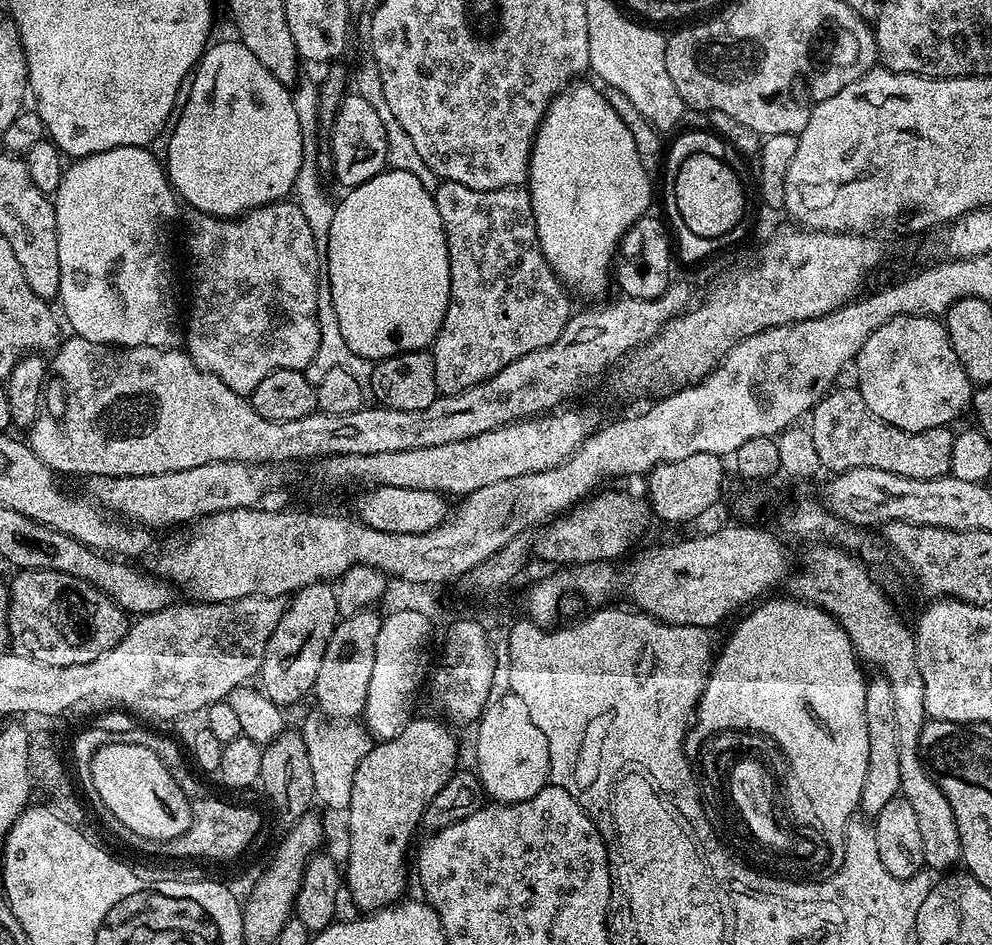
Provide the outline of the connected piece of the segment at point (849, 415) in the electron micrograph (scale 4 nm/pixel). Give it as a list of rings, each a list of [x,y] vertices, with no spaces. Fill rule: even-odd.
[[[849,386],[831,389],[810,413],[810,431],[818,449],[821,469],[837,474],[855,467],[870,467],[900,474],[903,478],[940,479],[951,473],[951,448],[954,432],[951,427],[907,432],[890,426],[866,406],[859,388]]]

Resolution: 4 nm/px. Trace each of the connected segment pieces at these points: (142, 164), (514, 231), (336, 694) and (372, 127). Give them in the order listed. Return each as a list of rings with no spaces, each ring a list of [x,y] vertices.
[[[118,146],[118,147],[117,147],[117,148],[115,148],[115,149],[114,149],[114,150],[102,150],[102,151],[101,151],[101,152],[99,152],[99,153],[98,153],[98,154],[90,154],[90,155],[89,155],[89,156],[82,156],[82,157],[79,157],[79,158],[76,158],[76,159],[73,159],[73,160],[72,160],[72,161],[71,161],[71,163],[69,163],[69,164],[68,164],[68,165],[67,165],[67,167],[65,167],[65,168],[64,168],[64,169],[63,169],[63,172],[62,172],[62,174],[61,174],[61,184],[60,184],[60,185],[59,185],[59,186],[58,186],[58,188],[57,188],[57,190],[56,190],[56,192],[55,192],[55,195],[54,195],[54,203],[55,203],[55,205],[56,205],[56,229],[57,229],[57,230],[58,230],[58,266],[59,266],[59,267],[60,267],[60,295],[59,295],[59,297],[58,297],[58,304],[61,304],[61,306],[62,306],[62,307],[64,307],[64,316],[65,316],[65,317],[64,317],[64,316],[63,316],[63,319],[64,319],[64,320],[65,320],[65,321],[66,321],[66,324],[67,324],[67,320],[66,320],[66,319],[68,319],[68,324],[69,324],[69,326],[70,326],[70,327],[72,327],[72,329],[71,329],[71,331],[72,331],[72,332],[73,332],[73,333],[75,333],[75,335],[78,335],[78,336],[81,336],[81,337],[82,337],[82,338],[86,338],[86,339],[87,339],[87,340],[89,340],[89,341],[90,341],[90,342],[98,342],[98,343],[99,343],[99,344],[110,344],[110,345],[113,345],[113,346],[115,346],[115,347],[117,347],[117,348],[137,348],[137,347],[138,347],[138,346],[150,346],[150,347],[151,347],[151,348],[170,348],[170,349],[175,349],[175,348],[176,348],[176,347],[177,347],[177,345],[179,345],[179,344],[176,344],[176,343],[178,343],[178,342],[179,342],[179,340],[180,340],[180,343],[181,343],[181,340],[182,340],[182,332],[181,332],[181,329],[180,329],[180,332],[179,332],[179,330],[178,330],[178,329],[176,329],[176,292],[175,292],[175,290],[174,290],[174,289],[172,289],[172,256],[171,256],[171,254],[170,254],[170,253],[168,253],[168,232],[167,232],[167,230],[166,230],[166,229],[164,229],[164,228],[168,228],[168,227],[170,227],[170,226],[171,226],[171,224],[172,224],[172,223],[174,223],[174,222],[175,222],[175,220],[176,220],[176,204],[177,204],[177,205],[178,205],[178,197],[177,197],[177,195],[176,195],[176,193],[175,193],[175,192],[173,192],[173,191],[172,191],[172,185],[171,185],[171,184],[169,184],[169,182],[168,182],[168,174],[167,174],[167,171],[166,171],[166,168],[165,168],[165,165],[164,165],[164,164],[163,164],[163,163],[161,163],[161,161],[160,161],[160,164],[159,164],[159,162],[158,162],[158,161],[156,161],[156,156],[155,156],[155,154],[154,154],[154,153],[152,153],[152,150],[149,150],[149,149],[148,149],[148,148],[139,148],[139,147],[138,147],[138,146]]]
[[[446,180],[436,187],[434,195],[438,206],[438,214],[442,217],[442,226],[444,227],[446,246],[448,247],[450,300],[442,326],[438,330],[436,339],[430,345],[430,351],[434,358],[436,391],[439,395],[445,396],[446,394],[458,394],[470,386],[478,386],[478,382],[486,382],[486,378],[498,374],[498,370],[502,370],[502,366],[510,366],[510,362],[522,358],[522,354],[530,354],[530,350],[542,350],[542,346],[550,346],[550,342],[554,342],[554,338],[558,338],[562,334],[566,322],[574,314],[574,307],[572,308],[571,302],[568,301],[568,296],[570,297],[569,289],[561,284],[560,279],[554,274],[554,270],[548,265],[540,249],[538,234],[534,226],[534,212],[527,187],[503,188],[502,190],[470,190],[470,186],[462,186],[462,182]]]
[[[361,610],[337,623],[330,634],[326,654],[322,654],[322,666],[318,669],[314,689],[319,715],[330,720],[352,722],[363,713],[370,678],[374,675],[374,650],[381,619],[381,613],[376,613],[376,610]]]
[[[355,94],[345,95],[330,133],[332,172],[341,184],[341,189],[356,188],[362,182],[374,178],[379,172],[385,171],[388,162],[388,131],[386,122],[380,117],[378,110],[374,110],[374,106],[366,102],[366,98]]]

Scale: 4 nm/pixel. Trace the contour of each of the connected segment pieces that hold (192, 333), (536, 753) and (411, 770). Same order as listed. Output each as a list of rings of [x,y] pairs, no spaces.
[[[285,198],[275,200],[272,204],[264,204],[261,208],[255,208],[252,212],[245,212],[239,218],[221,218],[218,216],[206,216],[192,214],[188,220],[188,280],[192,283],[192,305],[188,308],[188,332],[186,328],[186,351],[189,358],[203,372],[213,372],[214,375],[230,390],[238,395],[251,397],[254,386],[266,378],[274,370],[301,370],[307,369],[312,363],[314,354],[318,350],[318,318],[316,307],[318,306],[318,282],[322,278],[322,250],[314,242],[314,234],[310,234],[310,226],[302,215],[302,210],[295,202]]]
[[[511,694],[497,695],[484,709],[484,715],[475,725],[476,760],[480,763],[478,775],[480,784],[484,787],[485,797],[491,798],[497,804],[517,804],[523,800],[534,798],[538,790],[542,790],[550,780],[550,750],[546,742],[546,734],[534,726],[530,718],[530,710],[522,702],[522,698]]]
[[[413,718],[409,720],[408,725],[394,738],[373,743],[372,748],[366,754],[366,758],[362,758],[362,762],[358,762],[358,770],[354,770],[354,790],[350,790],[350,802],[346,809],[346,815],[348,815],[348,872],[346,868],[346,892],[347,895],[348,892],[352,895],[352,900],[361,908],[359,910],[361,913],[371,914],[380,911],[382,908],[390,908],[405,895],[405,893],[403,894],[404,859],[408,856],[408,843],[411,842],[412,835],[416,832],[416,827],[418,829],[421,827],[424,812],[428,809],[428,803],[434,798],[434,794],[438,794],[438,790],[458,771],[456,755],[459,754],[460,748],[456,745],[455,734],[452,733],[455,731],[443,719],[435,719],[419,720],[419,718]]]

